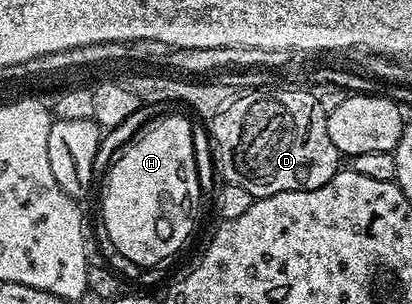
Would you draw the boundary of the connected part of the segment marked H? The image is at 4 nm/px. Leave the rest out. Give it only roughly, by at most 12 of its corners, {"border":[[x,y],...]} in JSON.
{"border":[[162,115],[114,157],[100,220],[132,263],[190,237],[204,200],[186,117]]}

